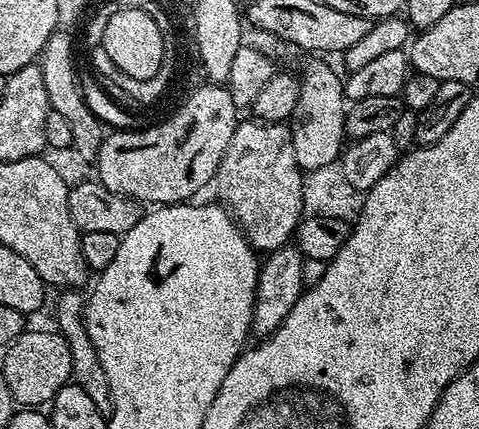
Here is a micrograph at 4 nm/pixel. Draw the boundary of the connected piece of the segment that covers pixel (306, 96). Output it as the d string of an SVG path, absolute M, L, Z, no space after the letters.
M318 56L311 58L314 59L300 70L300 100L296 100L292 119L296 160L306 172L337 163L348 138L346 132L348 99L343 79L341 77L338 79L337 72L326 63L329 61Z

